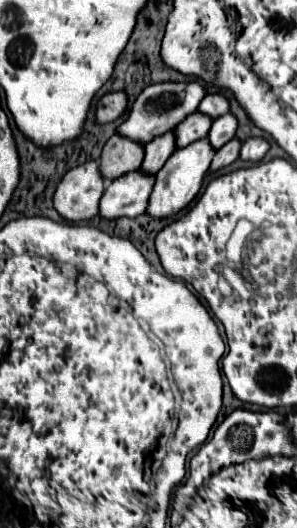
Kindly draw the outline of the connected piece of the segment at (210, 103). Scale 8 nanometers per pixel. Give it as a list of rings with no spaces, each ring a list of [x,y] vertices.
[[[207,94],[203,100],[201,100],[201,104],[199,104],[199,112],[203,112],[203,114],[209,114],[211,118],[219,118],[219,116],[223,116],[223,114],[227,114],[229,112],[229,100],[225,98],[225,96],[221,96],[221,94]]]

